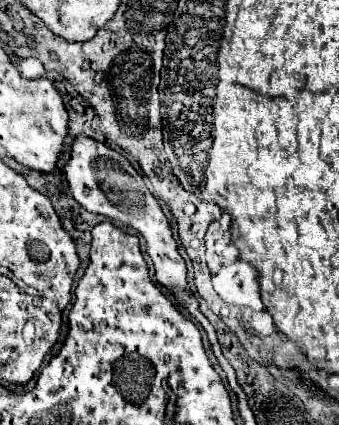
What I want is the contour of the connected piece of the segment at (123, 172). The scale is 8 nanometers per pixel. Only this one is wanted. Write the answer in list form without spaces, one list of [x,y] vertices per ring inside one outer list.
[[[81,135],[73,143],[71,159],[65,165],[65,175],[67,175],[73,197],[89,213],[109,217],[111,221],[125,225],[125,227],[131,227],[145,237],[145,249],[153,261],[155,279],[159,285],[163,285],[173,295],[173,283],[187,283],[185,261],[177,251],[177,243],[173,239],[171,225],[169,225],[165,213],[161,211],[157,199],[149,191],[139,189],[143,179],[123,155],[109,149],[101,141],[95,141],[95,139]]]

